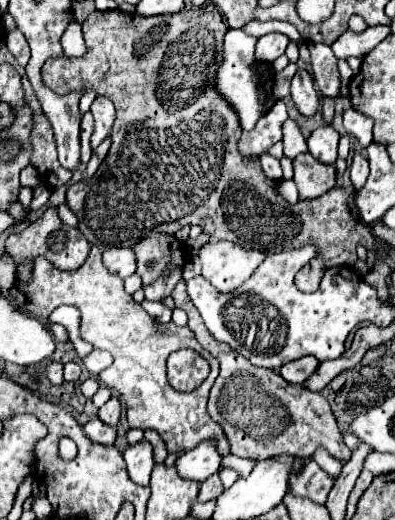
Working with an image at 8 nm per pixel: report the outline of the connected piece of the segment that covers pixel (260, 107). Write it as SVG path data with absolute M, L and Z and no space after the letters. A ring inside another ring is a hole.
M229 30L227 36L225 36L225 60L217 70L217 84L215 84L217 90L221 92L221 96L237 110L243 130L253 130L257 120L271 106L271 98L269 100L259 100L259 96L257 96L259 86L257 86L255 76L253 76L255 44L257 44L255 36L251 36L251 34L243 32L243 30Z

